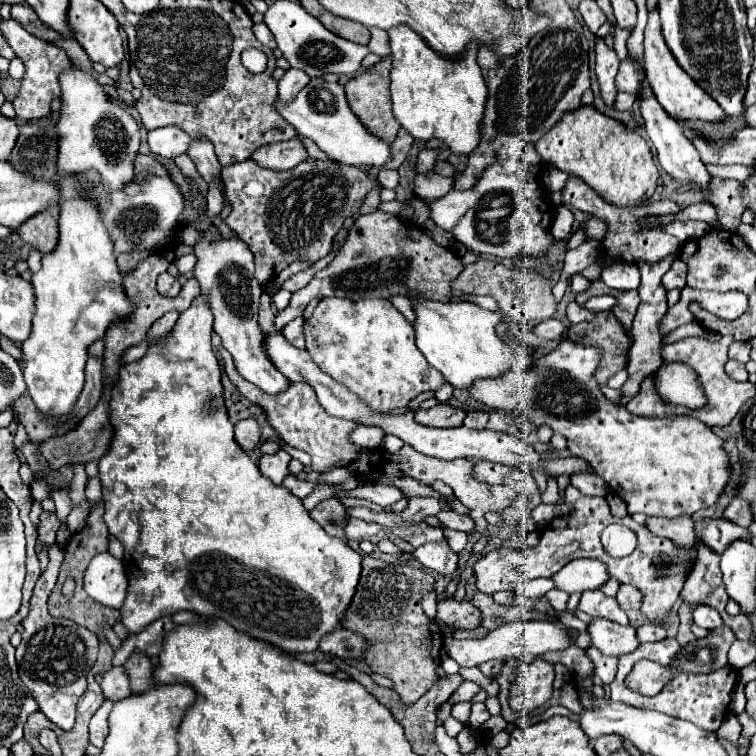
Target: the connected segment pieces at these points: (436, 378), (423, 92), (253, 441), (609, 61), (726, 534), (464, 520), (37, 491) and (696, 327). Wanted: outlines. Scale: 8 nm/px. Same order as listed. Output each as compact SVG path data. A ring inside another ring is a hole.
M320 299L312 317L304 323L304 335L306 349L312 355L314 363L338 383L346 385L374 411L402 411L416 395L420 395L422 391L436 391L444 383L444 377L436 369L428 367L428 361L420 355L414 343L412 325L388 299Z
M406 25L388 31L392 47L392 111L400 127L416 141L440 139L452 153L470 155L480 143L480 121L486 107L486 81L476 63L478 43L470 43L460 61L444 59Z
M244 419L234 427L234 439L244 451L252 451L260 441L260 427L254 419Z
M596 39L596 77L598 77L598 83L600 83L600 93L602 93L602 99L608 107L614 107L614 101L616 101L616 73L618 73L618 57L616 57L616 51L612 47L606 45L604 39Z
M706 519L706 521L698 521L694 523L694 531L696 537L700 541L704 541L708 547L712 547L716 553L724 551L724 547L728 547L728 543L734 543L734 539L748 539L748 529L730 523L726 519Z
M442 511L436 515L444 527L450 527L450 529L456 529L456 531L464 531L464 533L472 533L476 523L470 519L470 517L464 517L464 515L458 515L456 511Z
M34 480L30 484L30 491L33 499L38 502L43 501L44 499L50 496L49 488L47 487L46 483L42 480Z
M698 321L694 323L688 323L688 325L682 325L678 327L674 333L670 333L670 337L666 337L666 341L662 341L662 345L668 345L672 341L680 341L684 337L706 337L708 341L718 341L720 335L718 333L710 333L708 329L704 329Z

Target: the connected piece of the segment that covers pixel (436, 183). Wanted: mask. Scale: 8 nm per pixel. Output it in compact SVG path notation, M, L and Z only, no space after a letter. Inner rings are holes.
M434 171L420 173L414 177L414 193L418 197L438 199L438 197L444 197L452 187L454 187L454 181L450 177L442 177Z

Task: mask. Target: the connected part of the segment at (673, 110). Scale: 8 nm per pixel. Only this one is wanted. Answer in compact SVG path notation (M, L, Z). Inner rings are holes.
M652 11L648 15L648 25L644 31L644 61L646 61L646 75L654 89L654 95L668 115L676 119L702 119L706 123L724 123L728 119L728 115L724 115L724 109L720 109L720 105L704 89L700 89L698 83L692 83L692 79L684 75L684 69L680 65L676 65L674 55L668 51L662 39L658 11Z

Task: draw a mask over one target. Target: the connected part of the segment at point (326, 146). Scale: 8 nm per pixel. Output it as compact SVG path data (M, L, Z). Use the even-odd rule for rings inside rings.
M312 77L294 101L276 101L276 109L298 131L298 135L310 137L334 161L356 167L382 167L390 157L390 145L370 135L358 117L348 109L344 87L340 83L328 83L322 77Z

